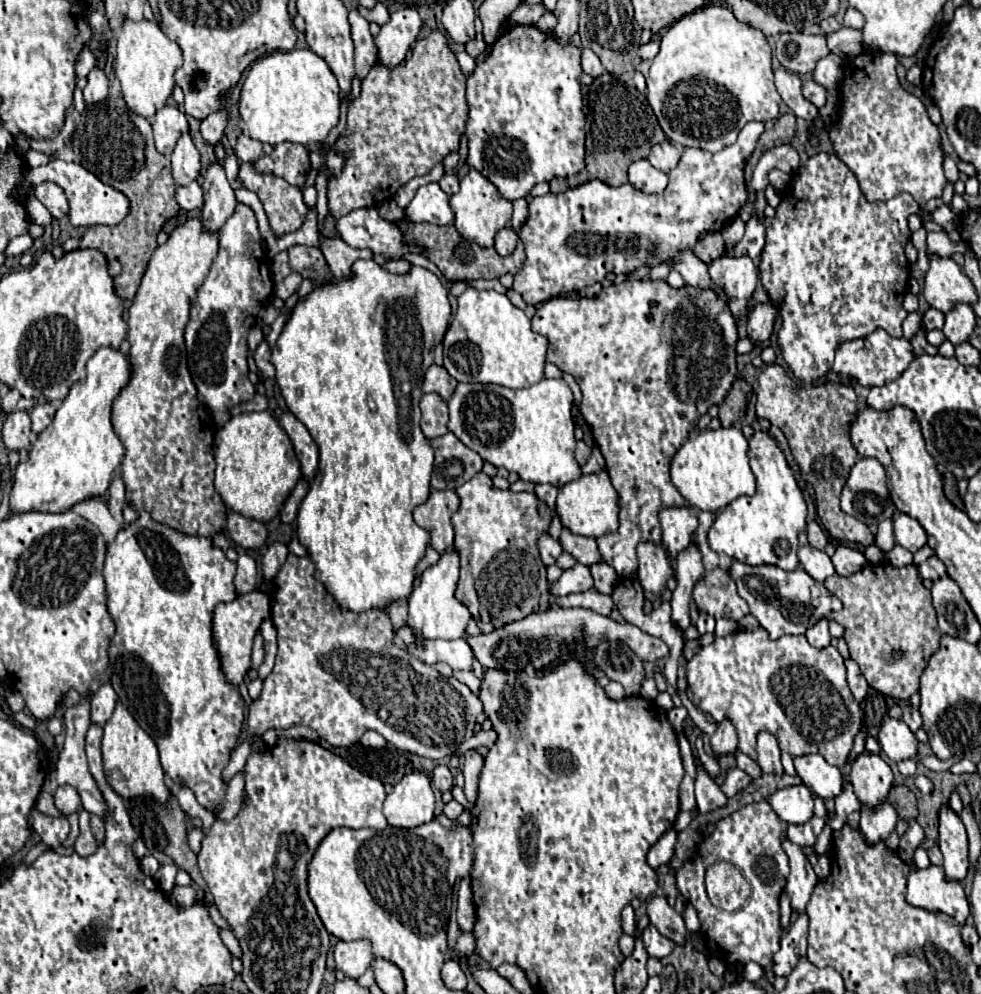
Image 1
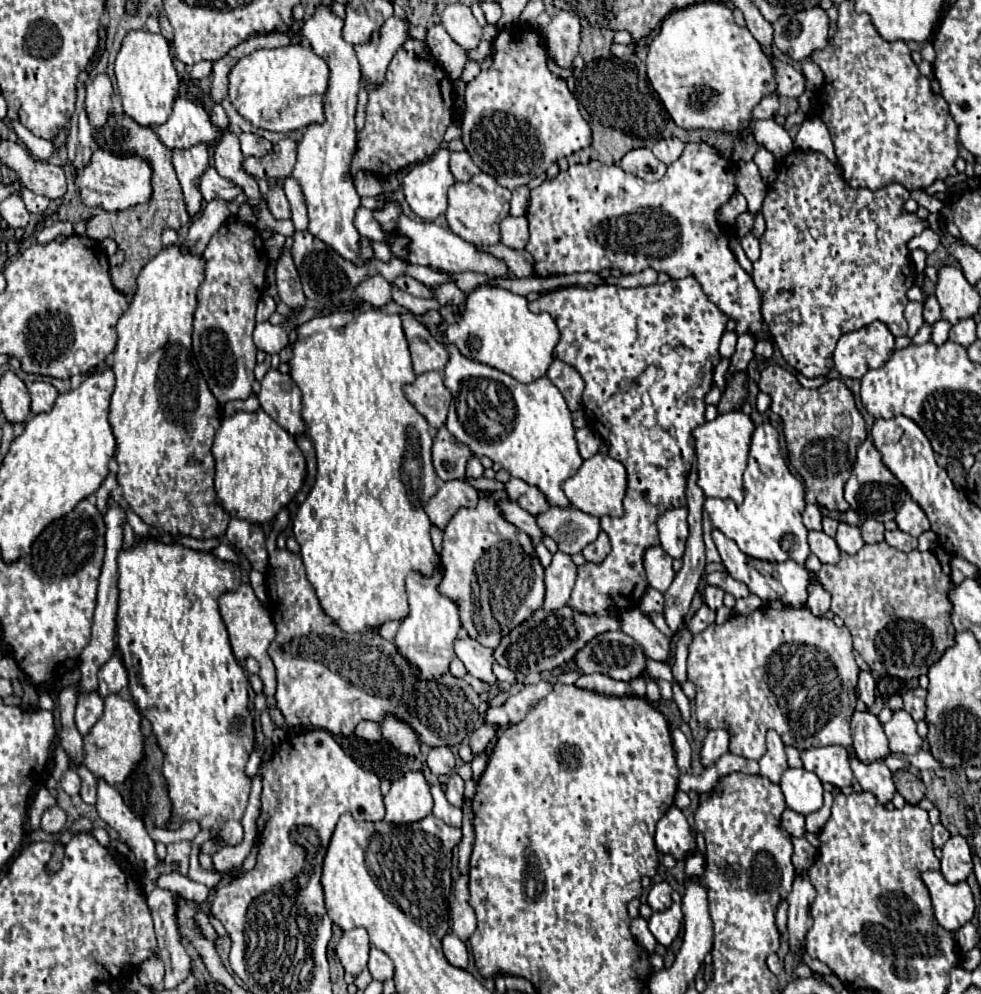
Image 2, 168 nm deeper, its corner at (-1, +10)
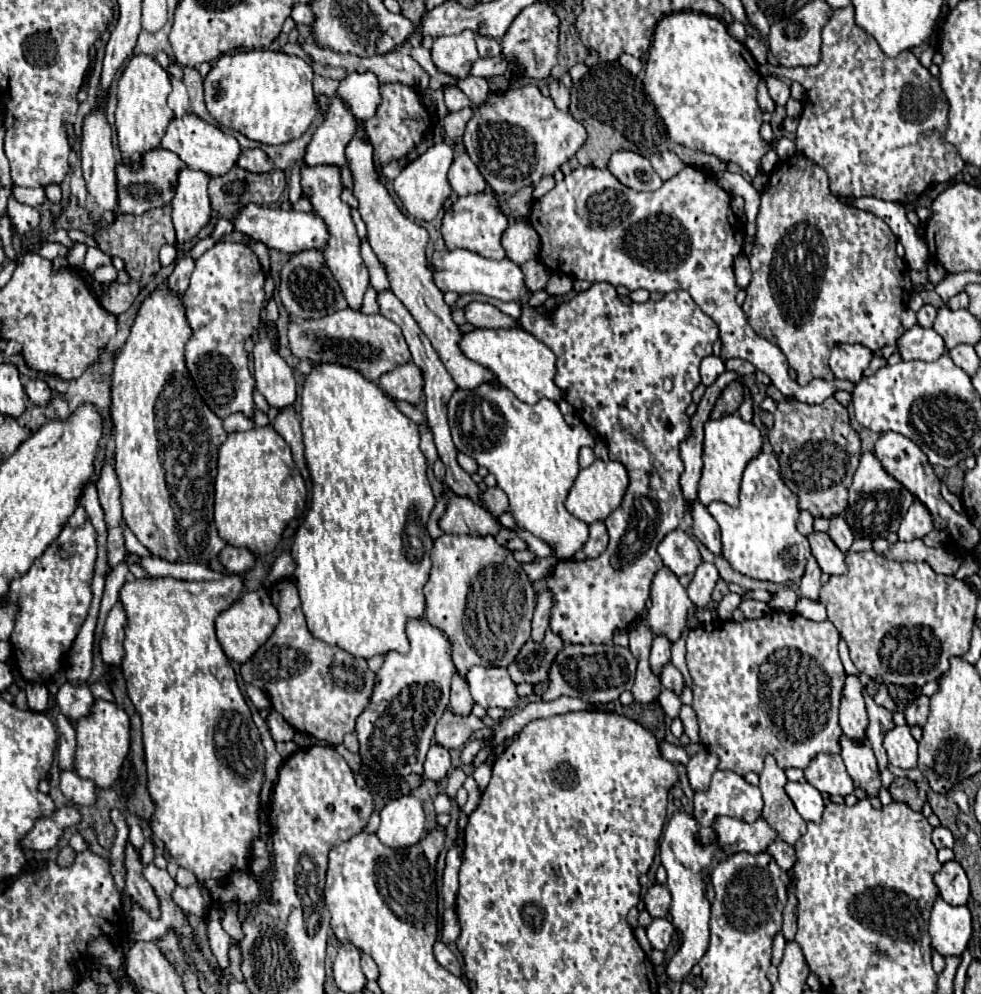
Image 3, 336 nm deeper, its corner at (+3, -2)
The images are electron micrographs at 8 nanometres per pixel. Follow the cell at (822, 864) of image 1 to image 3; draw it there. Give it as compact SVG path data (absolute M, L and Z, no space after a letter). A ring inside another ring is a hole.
M773 756L765 758L765 768L761 772L759 788L763 792L763 814L761 818L777 832L777 838L793 844L805 834L805 820L797 814L791 798L785 794L787 776L777 766Z

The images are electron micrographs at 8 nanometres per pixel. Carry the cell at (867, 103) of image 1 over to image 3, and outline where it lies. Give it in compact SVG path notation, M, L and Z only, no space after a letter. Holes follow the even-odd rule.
M853 6L833 12L823 28L821 62L809 68L785 68L761 64L761 76L787 76L805 88L803 112L797 128L797 150L819 164L831 184L831 192L843 198L875 196L897 204L913 204L931 184L949 182L963 170L963 160L957 150L945 140L949 102L941 90L939 78L921 66L911 50L897 58L887 58L877 40L855 26Z

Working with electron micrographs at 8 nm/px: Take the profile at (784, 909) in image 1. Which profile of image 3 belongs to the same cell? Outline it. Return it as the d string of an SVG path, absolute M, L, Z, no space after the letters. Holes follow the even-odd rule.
M777 934L773 940L773 958L771 958L773 966L779 966L781 958L783 958L783 948L785 948L785 938L783 938L783 934Z

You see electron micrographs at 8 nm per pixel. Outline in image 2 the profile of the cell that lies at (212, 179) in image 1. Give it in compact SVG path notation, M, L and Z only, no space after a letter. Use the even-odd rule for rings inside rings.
M239 192L233 202L225 202L225 200L221 200L221 198L211 200L211 202L205 206L203 214L197 218L197 222L193 222L193 224L189 226L187 244L189 244L197 254L201 254L201 252L205 250L205 246L209 244L209 238L219 230L219 226L225 224L225 220L227 220L229 216L235 216L243 204L247 204L245 192Z

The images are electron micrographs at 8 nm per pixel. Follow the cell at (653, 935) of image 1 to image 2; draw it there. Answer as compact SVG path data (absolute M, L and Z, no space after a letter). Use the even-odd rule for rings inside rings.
M673 904L671 908L667 908L665 912L655 912L649 918L649 930L655 936L655 940L663 946L671 946L671 942L675 940L675 936L679 934L681 928L681 920L683 920L683 910L681 904Z

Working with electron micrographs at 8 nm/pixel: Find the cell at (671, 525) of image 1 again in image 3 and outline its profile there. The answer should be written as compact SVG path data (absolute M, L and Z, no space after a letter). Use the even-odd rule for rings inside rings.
M681 528L669 532L659 548L657 548L663 564L673 570L677 576L683 574L693 574L697 570L697 566L703 562L697 544L693 542L691 536L687 536Z

